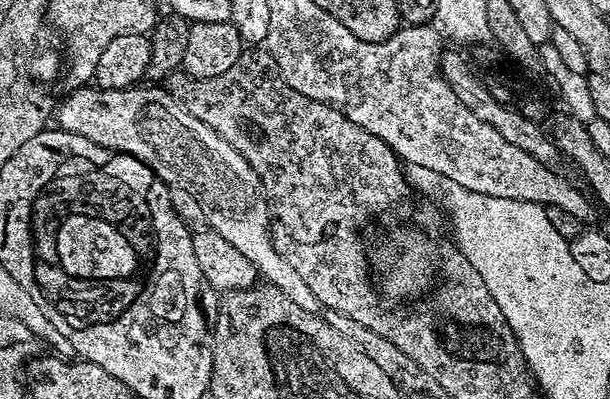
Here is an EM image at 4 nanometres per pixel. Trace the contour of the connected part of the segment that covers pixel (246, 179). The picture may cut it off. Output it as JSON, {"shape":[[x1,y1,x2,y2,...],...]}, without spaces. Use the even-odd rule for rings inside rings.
{"shape":[[75,87,57,105,58,128,73,135,83,135,89,143,97,143,116,153,127,153,143,161,169,187,180,185,201,203,208,226,229,239,266,284,275,285,297,307,319,313,319,300,309,291,305,279,290,263,285,263,271,242,271,207,263,192,263,180,253,167,221,134,194,118,178,105,163,87,100,89]]}

